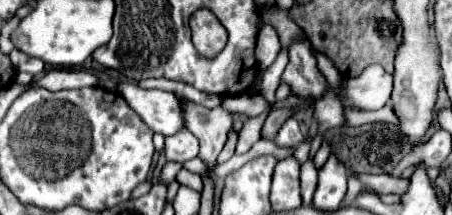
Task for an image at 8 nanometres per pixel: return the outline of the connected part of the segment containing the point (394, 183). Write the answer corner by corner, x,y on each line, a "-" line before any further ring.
383,174
383,176
361,176
361,182
363,182
363,190
369,190
369,192
375,192
375,194
397,194
397,196
403,196
407,192
407,186
409,186
409,178
395,178
395,176
389,176
389,174

